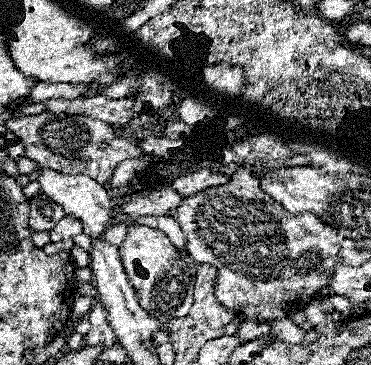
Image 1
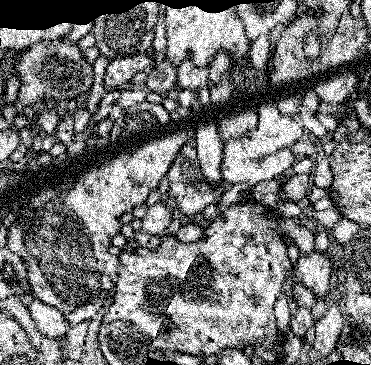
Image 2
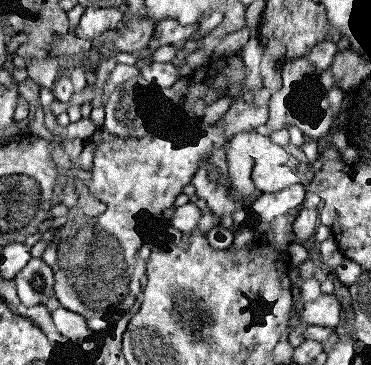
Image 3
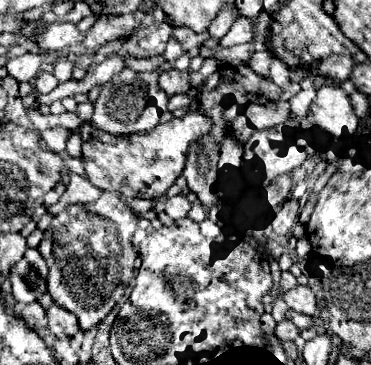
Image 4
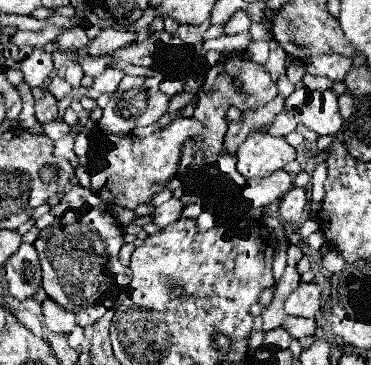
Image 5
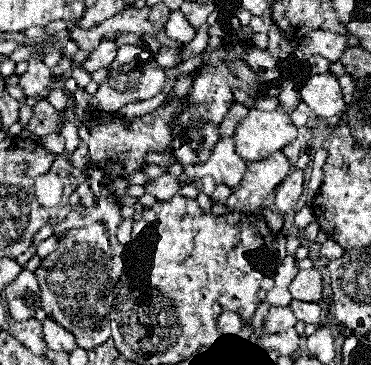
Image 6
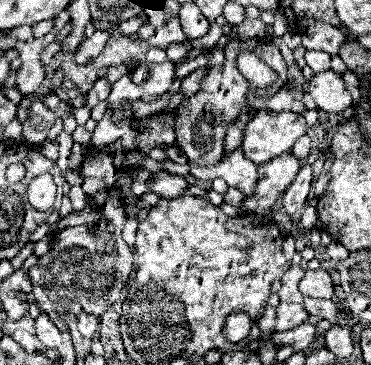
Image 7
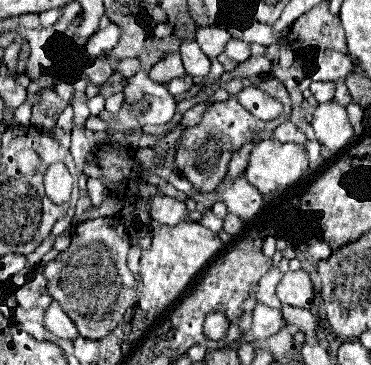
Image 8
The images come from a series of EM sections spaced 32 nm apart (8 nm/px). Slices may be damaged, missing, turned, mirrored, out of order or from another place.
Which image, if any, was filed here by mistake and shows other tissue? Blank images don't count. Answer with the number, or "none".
1

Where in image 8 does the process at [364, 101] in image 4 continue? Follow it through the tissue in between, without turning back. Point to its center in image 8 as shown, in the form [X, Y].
[354, 112]

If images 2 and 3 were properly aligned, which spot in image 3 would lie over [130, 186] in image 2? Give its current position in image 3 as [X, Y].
[156, 196]

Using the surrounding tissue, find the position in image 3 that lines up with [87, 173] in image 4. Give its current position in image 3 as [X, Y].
[96, 185]

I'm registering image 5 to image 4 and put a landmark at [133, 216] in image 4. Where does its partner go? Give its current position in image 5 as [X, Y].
[122, 231]

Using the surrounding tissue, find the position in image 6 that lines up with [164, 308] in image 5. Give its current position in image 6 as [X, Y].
[168, 294]

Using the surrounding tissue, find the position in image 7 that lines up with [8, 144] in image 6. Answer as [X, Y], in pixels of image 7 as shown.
[4, 149]

